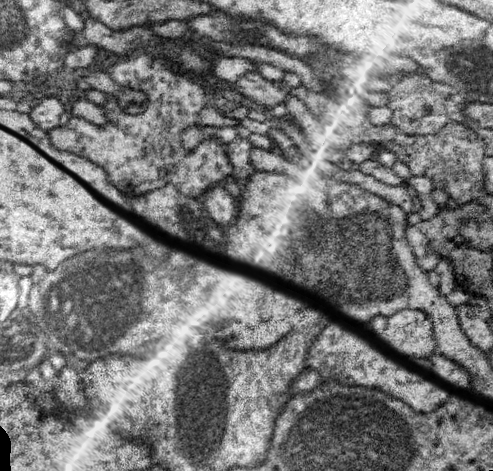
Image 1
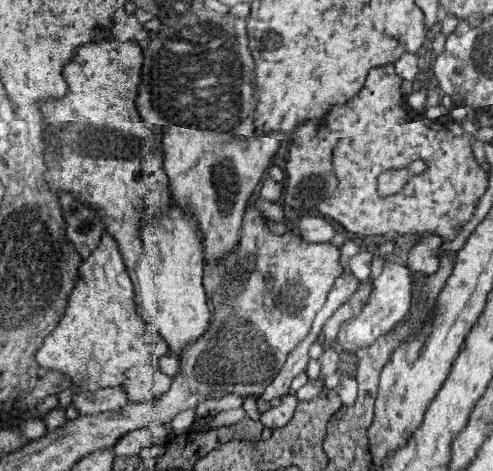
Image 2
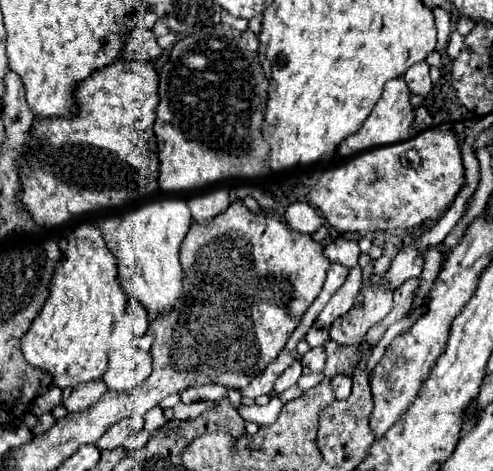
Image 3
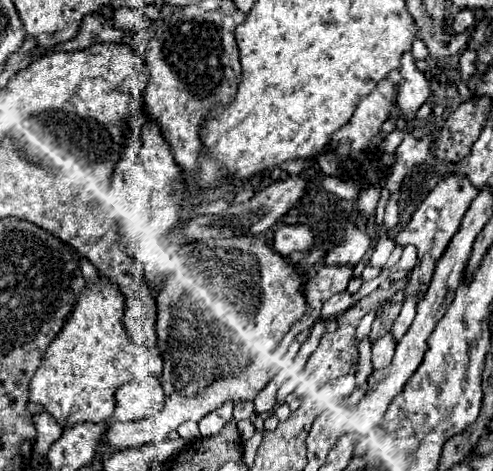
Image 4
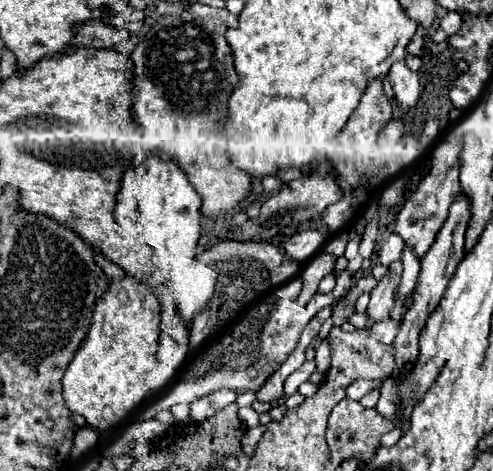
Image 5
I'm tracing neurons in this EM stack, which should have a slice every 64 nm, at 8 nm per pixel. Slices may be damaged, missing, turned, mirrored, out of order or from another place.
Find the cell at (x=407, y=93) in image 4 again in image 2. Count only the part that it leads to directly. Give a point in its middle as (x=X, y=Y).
(x=407, y=68)

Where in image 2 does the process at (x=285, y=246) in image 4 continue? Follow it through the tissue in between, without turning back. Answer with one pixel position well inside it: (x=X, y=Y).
(x=316, y=229)

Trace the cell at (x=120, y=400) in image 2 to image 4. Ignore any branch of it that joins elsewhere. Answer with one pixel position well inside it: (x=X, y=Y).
(x=74, y=452)

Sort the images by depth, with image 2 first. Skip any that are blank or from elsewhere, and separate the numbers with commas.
2, 3, 1, 5, 4

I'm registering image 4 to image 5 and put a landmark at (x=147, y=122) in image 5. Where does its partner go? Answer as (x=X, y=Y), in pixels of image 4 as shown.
(x=159, y=114)

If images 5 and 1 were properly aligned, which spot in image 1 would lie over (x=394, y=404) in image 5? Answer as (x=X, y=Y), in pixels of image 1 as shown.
(x=381, y=76)

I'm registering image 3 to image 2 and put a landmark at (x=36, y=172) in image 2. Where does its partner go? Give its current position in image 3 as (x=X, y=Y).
(x=22, y=196)

